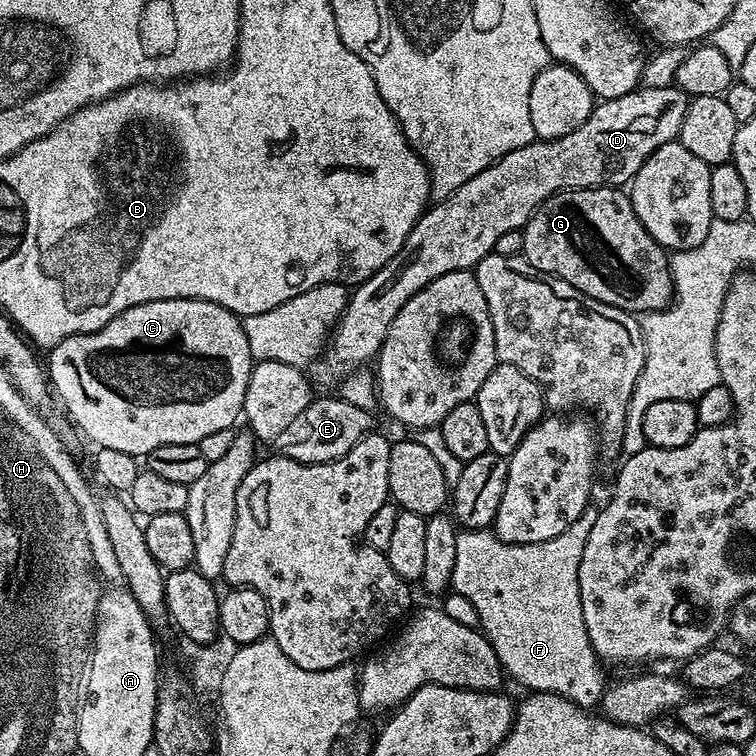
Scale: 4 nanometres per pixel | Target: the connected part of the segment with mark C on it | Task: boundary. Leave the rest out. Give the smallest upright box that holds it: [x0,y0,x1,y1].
[47,300,254,458]

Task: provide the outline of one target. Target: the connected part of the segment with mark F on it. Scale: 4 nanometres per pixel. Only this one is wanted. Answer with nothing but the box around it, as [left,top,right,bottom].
[451,507,606,710]

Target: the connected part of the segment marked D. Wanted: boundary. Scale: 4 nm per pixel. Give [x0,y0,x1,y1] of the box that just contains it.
[321,86,689,382]

